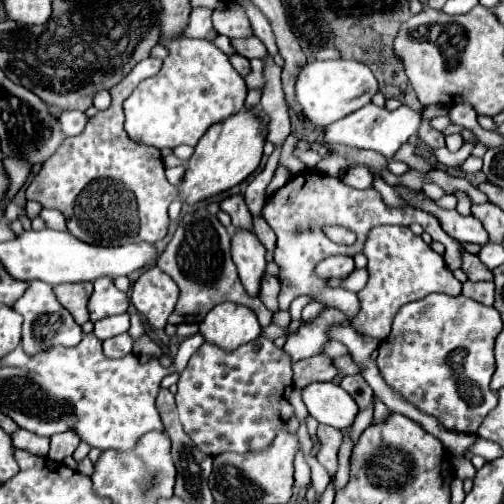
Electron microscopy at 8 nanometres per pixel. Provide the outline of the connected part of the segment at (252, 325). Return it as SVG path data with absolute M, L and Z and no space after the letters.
M221 302L199 324L199 332L207 342L225 350L235 350L261 336L261 324L251 308L235 302Z

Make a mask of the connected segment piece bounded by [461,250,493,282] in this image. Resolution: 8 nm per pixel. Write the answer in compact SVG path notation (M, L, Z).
M461 250L461 254L463 254L463 266L461 266L461 270L467 274L469 280L473 280L473 282L493 280L491 270L487 270L487 268L483 266L483 262L481 262L475 254L469 254L469 252L465 252L465 250Z

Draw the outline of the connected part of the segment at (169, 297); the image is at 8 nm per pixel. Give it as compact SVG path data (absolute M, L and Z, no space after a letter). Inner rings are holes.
M149 268L131 288L131 302L153 328L163 330L179 300L179 286L163 270Z

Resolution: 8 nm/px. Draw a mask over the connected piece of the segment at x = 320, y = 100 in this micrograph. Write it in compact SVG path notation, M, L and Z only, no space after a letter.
M313 60L309 62L297 78L297 100L303 108L303 114L319 126L329 126L351 112L363 108L379 92L379 84L367 64L357 60Z

